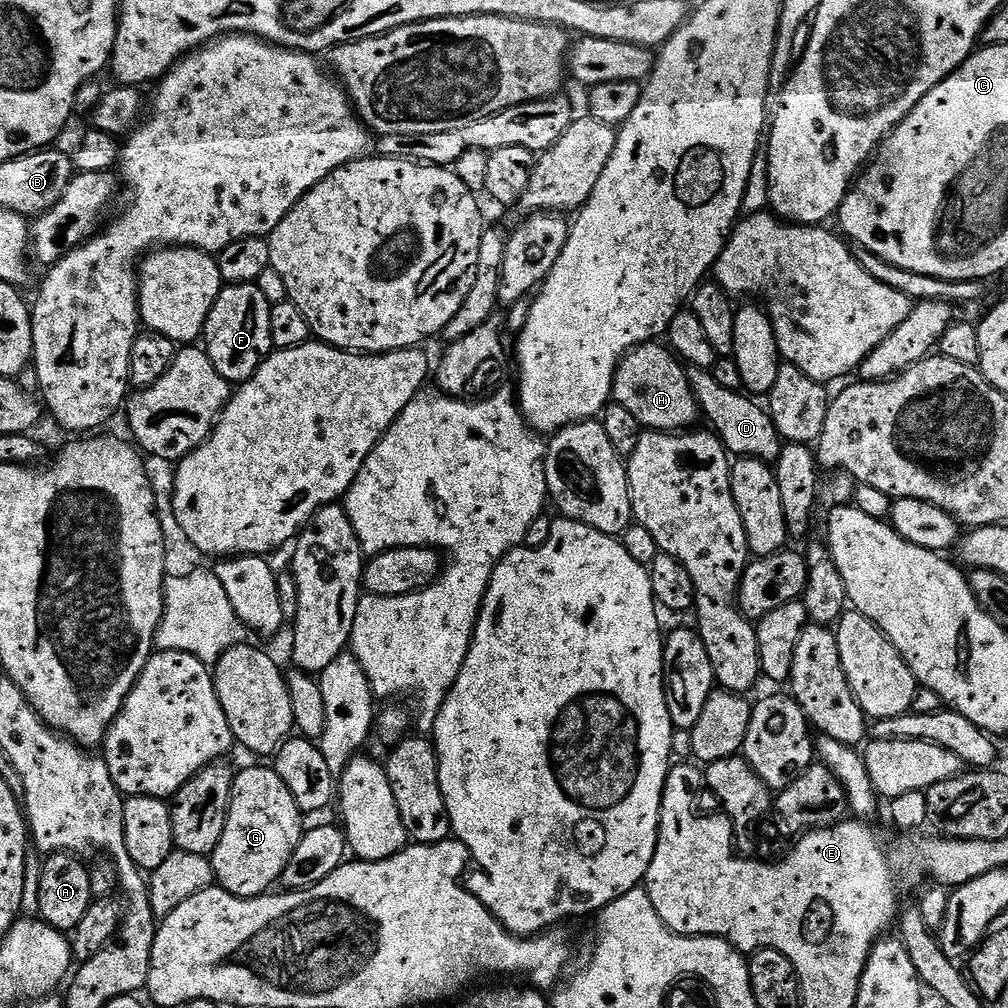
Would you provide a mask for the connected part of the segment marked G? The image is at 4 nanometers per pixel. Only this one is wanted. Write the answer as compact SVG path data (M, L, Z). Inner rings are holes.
M272 766L266 768L244 768L232 777L232 797L228 803L226 826L222 830L222 838L210 857L212 875L215 883L235 896L263 896L273 883L279 881L284 872L286 862L290 862L290 854L294 854L294 846L298 846L302 835L300 828L302 813L297 806L294 794L278 776Z

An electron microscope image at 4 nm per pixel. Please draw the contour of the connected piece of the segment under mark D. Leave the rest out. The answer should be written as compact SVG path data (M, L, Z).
M689 367L687 374L696 405L700 408L703 419L705 421L708 419L713 424L711 427L715 435L720 437L720 441L724 443L724 449L729 454L736 458L753 456L769 462L775 462L779 458L782 439L778 429L775 428L769 409L763 403L755 404L752 401L755 399L743 391L735 392L718 386L718 382L714 382L711 371Z

